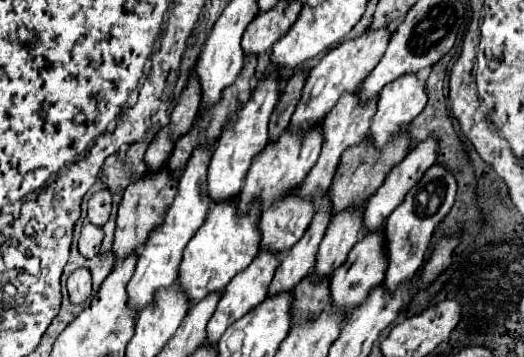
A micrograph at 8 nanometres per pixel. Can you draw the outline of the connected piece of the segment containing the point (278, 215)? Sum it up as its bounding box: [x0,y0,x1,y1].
[258,195,314,251]

